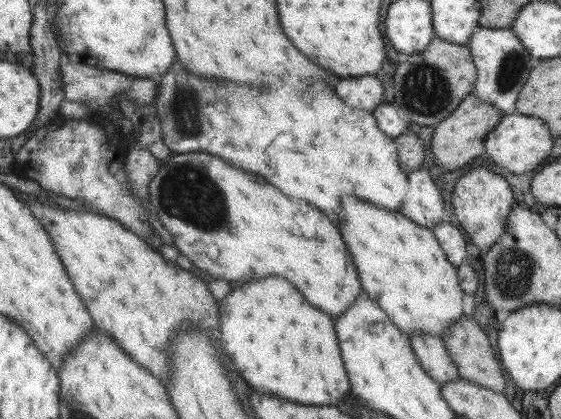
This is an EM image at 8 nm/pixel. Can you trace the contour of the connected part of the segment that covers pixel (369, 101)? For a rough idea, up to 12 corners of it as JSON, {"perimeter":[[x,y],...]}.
{"perimeter":[[374,76],[340,80],[336,96],[371,112],[382,103]]}

